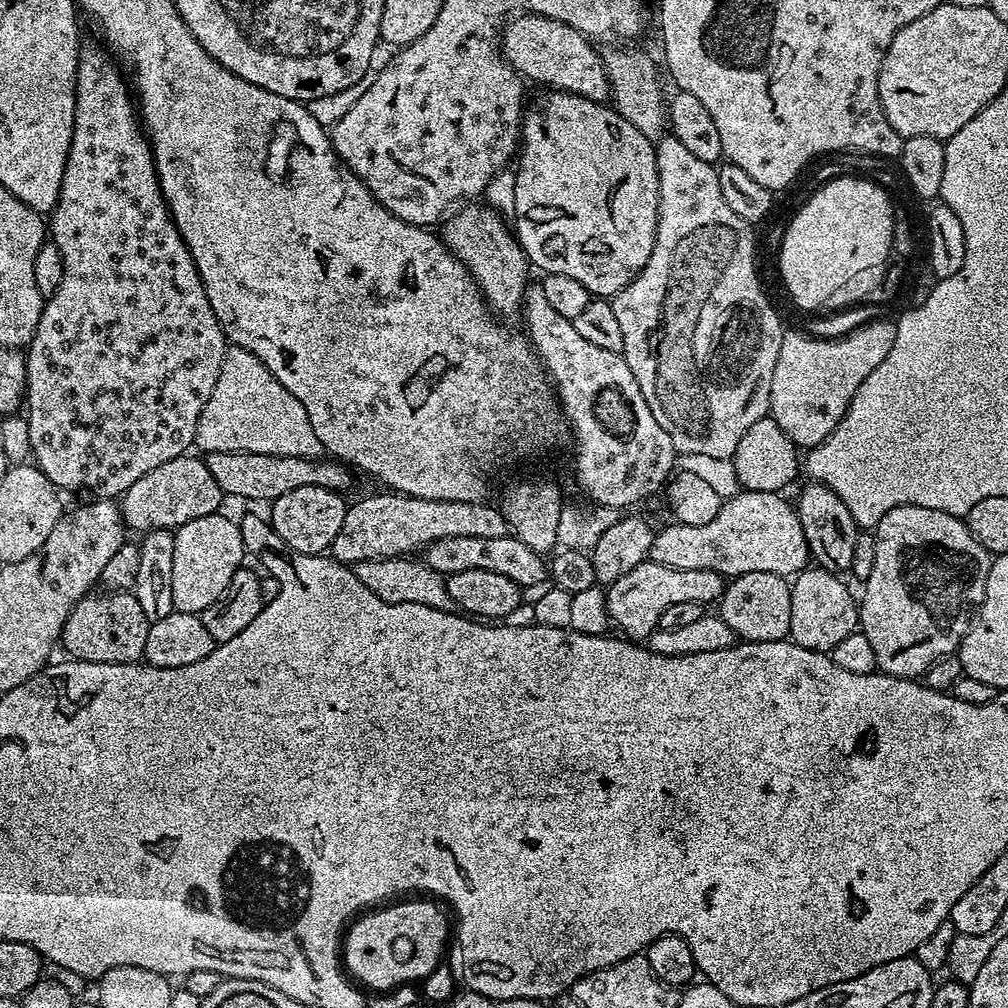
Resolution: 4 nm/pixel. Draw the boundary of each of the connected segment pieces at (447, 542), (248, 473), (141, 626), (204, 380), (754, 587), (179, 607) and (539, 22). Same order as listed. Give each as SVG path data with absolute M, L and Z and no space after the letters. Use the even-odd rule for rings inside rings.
M511 534L502 538L442 538L423 549L422 560L434 570L444 573L445 577L462 570L491 570L494 574L510 578L510 582L519 584L524 590L539 589L539 584L549 579L549 565L545 557L530 550L526 542Z
M209 452L203 457L203 461L225 497L241 496L244 500L271 502L282 498L282 494L290 494L290 490L298 490L298 486L322 486L344 490L353 476L353 473L335 458L311 460L249 452Z
M96 590L82 597L66 618L59 643L69 657L99 664L135 664L146 650L146 634L150 621L142 614L138 598L131 591Z
M88 46L81 47L80 57L78 58L78 70L76 71L76 105L74 106L74 134L70 142L70 154L66 158L66 170L62 174L62 190L58 194L58 202L52 207L50 213L50 240L51 243L58 246L58 254L62 254L62 266L64 269L62 270L62 282L58 285L58 290L54 290L54 294L47 297L44 301L44 309L38 318L36 332L32 335L32 341L28 343L26 349L26 382L28 383L28 390L26 393L26 419L28 422L28 429L30 430L30 446L32 447L31 459L34 461L36 467L42 470L42 474L46 474L46 478L50 478L50 482L57 490L63 490L67 493L66 491L80 492L85 488L86 491L93 492L91 495L96 498L119 498L124 495L126 490L130 490L130 486L134 486L134 482L138 482L138 478L142 478L142 474L150 474L150 470L162 466L162 462L170 462L170 458L183 456L193 447L196 438L198 418L202 414L202 406L206 406L206 401L210 399L210 394L214 391L214 382L218 382L218 370L222 370L222 358L226 351L226 341L222 326L218 322L218 318L210 306L210 298L206 298L206 290L202 286L202 278L194 266L194 258L190 254L190 250L186 246L186 242L182 238L178 226L172 221L172 215L168 209L168 204L164 201L164 195L162 194L160 183L156 177L156 167L152 161L152 147L148 145L148 137L144 135L144 129L138 115L138 108L134 103L133 93L130 91L129 81L126 79L125 73L118 67L117 61L113 59L103 47L100 48L88 48Z
M751 572L733 576L727 581L724 593L718 601L718 614L741 641L753 644L787 640L790 630L791 593L791 583L778 574Z
M223 511L214 514L206 514L206 518L194 518L194 522L186 522L180 528L175 529L174 538L174 571L170 577L170 594L172 595L172 607L178 612L199 613L206 610L213 602L218 602L220 595L230 586L230 578L245 563L246 553L240 525L235 519L224 516Z
M517 14L503 25L499 42L505 60L525 81L537 80L545 84L545 89L570 92L573 96L591 100L604 102L609 99L604 57L597 45L583 32L574 30L574 26L566 26L566 22L556 20L553 16Z

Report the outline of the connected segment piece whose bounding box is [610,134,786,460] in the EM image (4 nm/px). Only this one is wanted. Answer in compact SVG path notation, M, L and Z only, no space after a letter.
M665 134L655 141L656 161L658 162L658 226L654 238L654 250L650 250L650 258L646 266L622 291L611 297L614 314L618 318L622 330L622 353L624 361L634 370L634 379L638 381L638 390L642 390L642 398L646 398L646 406L650 406L650 414L658 418L658 426L670 434L670 442L674 442L677 453L706 454L709 458L727 460L738 450L738 442L742 442L742 434L754 426L763 416L770 412L770 381L774 378L774 362L778 362L778 350L782 350L782 338L786 331L780 325L780 316L772 309L764 288L760 285L760 276L756 273L756 236L753 225L746 223L734 210L730 210L726 198L722 198L722 186L718 186L717 165L702 162L695 154L690 154L678 138Z

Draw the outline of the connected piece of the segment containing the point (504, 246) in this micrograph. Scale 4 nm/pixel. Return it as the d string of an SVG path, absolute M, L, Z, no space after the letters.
M468 202L459 209L460 213L449 215L443 221L442 239L445 246L453 252L468 268L472 280L484 296L484 303L497 317L512 316L521 311L524 291L528 289L530 265L516 233L492 208L480 202Z

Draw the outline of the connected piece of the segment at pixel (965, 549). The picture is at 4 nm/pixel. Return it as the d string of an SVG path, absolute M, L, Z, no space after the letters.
M898 506L891 508L882 519L876 523L874 529L876 537L876 549L874 550L874 570L870 570L870 578L863 581L864 597L861 595L858 600L860 610L859 631L866 634L866 639L874 649L874 658L876 667L886 676L897 676L903 680L923 677L924 672L934 662L943 656L953 655L959 649L964 636L968 633L968 625L974 619L974 613L981 602L984 600L984 591L986 590L986 578L990 574L990 566L993 562L992 553L985 550L982 542L970 534L967 523L959 516L942 514L942 510L926 510L926 506Z

